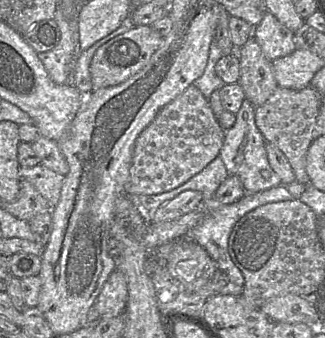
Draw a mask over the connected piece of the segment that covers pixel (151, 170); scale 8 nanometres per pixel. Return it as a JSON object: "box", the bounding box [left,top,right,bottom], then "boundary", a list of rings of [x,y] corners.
{"box":[126,85,225,195],"boundary":[[[189,85],[173,101],[165,105],[153,121],[141,132],[135,141],[130,178],[126,185],[126,195],[154,195],[177,188],[201,172],[219,154],[224,142],[225,131],[215,118],[208,99],[194,85]]]}

